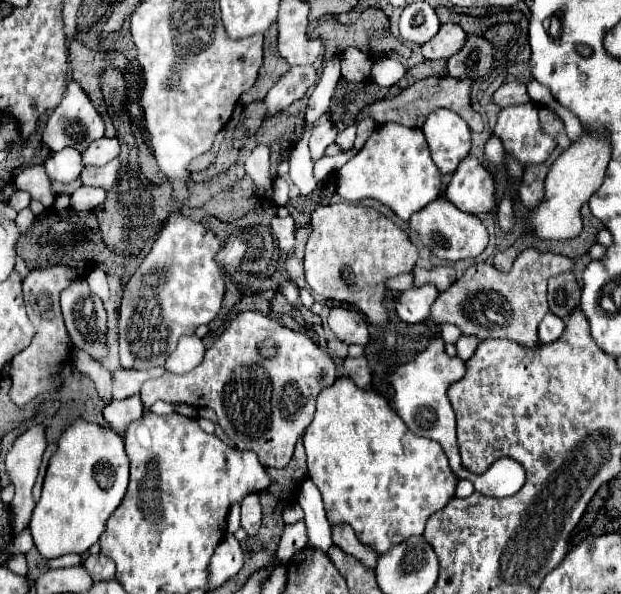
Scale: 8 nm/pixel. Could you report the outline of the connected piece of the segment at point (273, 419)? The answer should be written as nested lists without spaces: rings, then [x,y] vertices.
[[[244,311],[206,351],[198,367],[184,375],[164,373],[144,383],[140,397],[146,407],[158,399],[212,407],[220,427],[238,449],[254,451],[264,467],[286,467],[296,439],[312,421],[318,393],[336,377],[334,359],[310,337],[290,331],[258,311]]]

